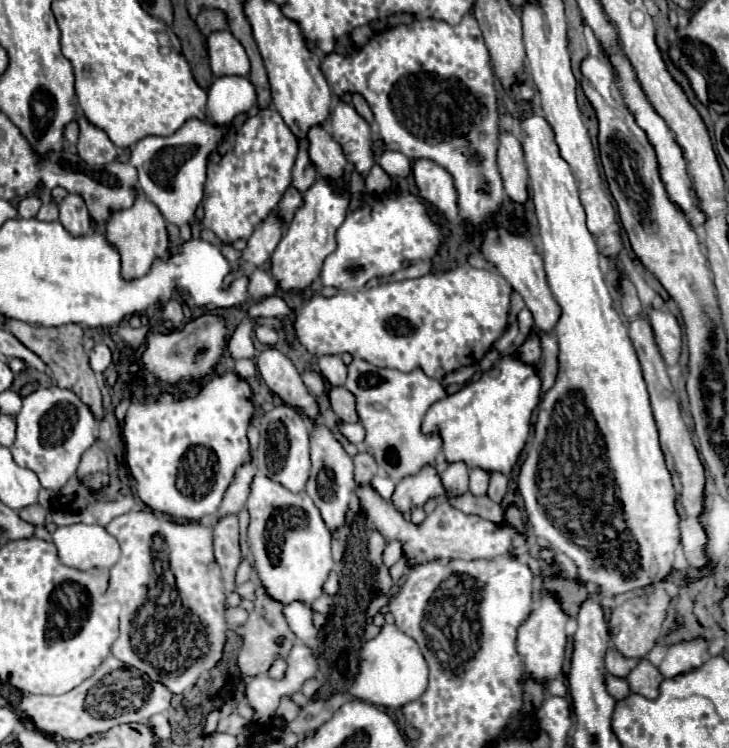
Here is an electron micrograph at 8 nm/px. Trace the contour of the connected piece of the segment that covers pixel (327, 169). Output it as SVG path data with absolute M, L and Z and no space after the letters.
M319 125L309 131L309 157L319 177L343 177L343 169L347 169L339 143Z

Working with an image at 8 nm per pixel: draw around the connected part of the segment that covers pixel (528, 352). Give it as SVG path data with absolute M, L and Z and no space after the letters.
M535 329L519 345L519 357L523 357L523 361L527 361L527 365L535 365L535 369L541 369L541 343L539 343L539 335Z

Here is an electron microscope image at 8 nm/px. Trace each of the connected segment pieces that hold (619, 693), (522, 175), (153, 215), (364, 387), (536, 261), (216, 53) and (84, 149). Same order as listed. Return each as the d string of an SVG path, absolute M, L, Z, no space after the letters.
M607 675L605 685L607 685L609 695L611 695L613 699L617 699L617 701L621 701L623 697L627 697L627 695L631 693L627 681L625 681L625 679L617 679L617 677L613 677L613 675Z
M501 133L497 163L499 163L507 197L511 199L511 203L525 205L529 199L527 195L529 177L527 177L527 165L523 157L523 147L515 135Z
M139 195L131 209L113 213L113 217L109 219L109 223L105 227L105 237L107 237L107 241L111 241L111 245L115 245L115 251L119 253L121 273L123 273L123 279L127 279L127 281L147 275L153 261L159 257L165 257L167 249L169 249L163 215L145 195Z
M353 359L347 373L345 387L357 397L357 413L367 431L365 449L375 457L377 465L395 481L419 473L423 465L433 465L441 451L441 439L439 435L423 435L421 421L427 409L447 395L445 387L421 369L401 373L395 369L379 369L363 359Z
M489 227L485 231L483 243L481 243L481 253L493 261L499 269L499 273L509 281L509 285L521 293L521 297L525 299L527 309L533 315L535 327L541 329L543 333L551 333L553 327L559 321L559 305L555 305L555 297L551 297L551 289L547 285L545 279L545 271L543 271L543 259L537 255L533 243L529 237L525 235L515 235L507 229L497 229L497 227Z
M215 31L207 37L207 53L213 77L241 75L249 77L249 59L231 31Z
M85 117L79 119L79 125L81 125L81 135L77 141L79 157L87 161L87 165L105 165L115 161L117 151L109 137L101 129L93 127Z

